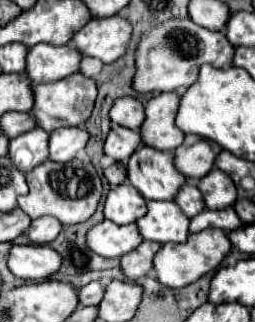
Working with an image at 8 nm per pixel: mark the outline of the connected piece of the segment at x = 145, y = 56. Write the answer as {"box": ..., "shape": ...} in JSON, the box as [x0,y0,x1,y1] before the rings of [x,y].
{"box":[133,18,235,92],"shape":[[[173,18],[167,20],[153,30],[145,32],[137,54],[137,72],[133,76],[133,88],[137,92],[173,92],[173,90],[187,90],[191,84],[197,82],[199,68],[203,64],[211,64],[213,68],[227,68],[233,64],[235,48],[225,40],[223,32],[213,32],[203,26],[197,26],[191,18]]]}

